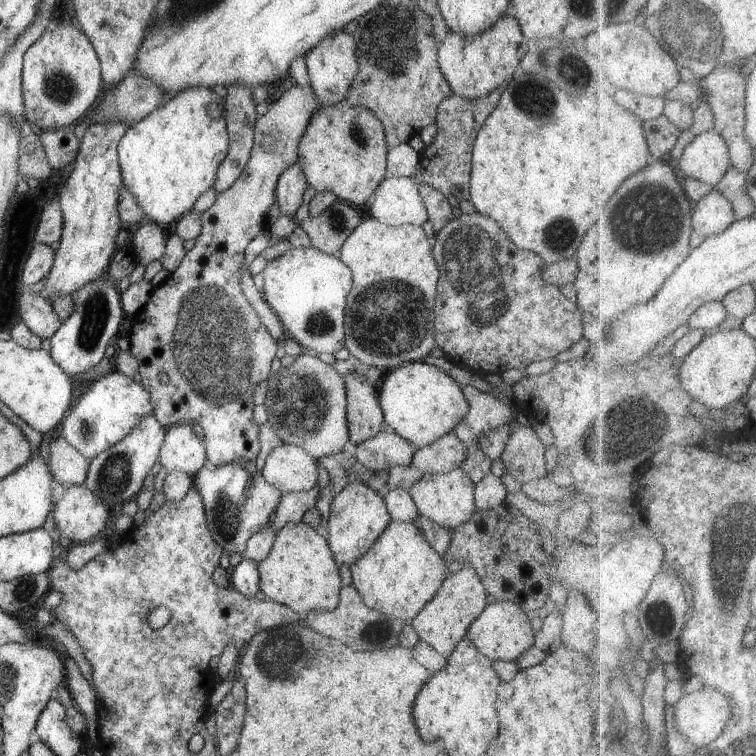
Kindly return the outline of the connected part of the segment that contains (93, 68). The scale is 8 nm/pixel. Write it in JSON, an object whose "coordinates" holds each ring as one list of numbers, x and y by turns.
{"coordinates":[[63,20,56,22,26,50,23,57,22,95,25,121,29,129,33,128,39,132,71,129,77,121,94,109,103,93,101,65,96,50,88,36,73,24]]}

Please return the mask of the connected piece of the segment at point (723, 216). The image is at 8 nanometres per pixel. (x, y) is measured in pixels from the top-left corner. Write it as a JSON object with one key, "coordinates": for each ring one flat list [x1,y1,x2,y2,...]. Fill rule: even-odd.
{"coordinates":[[717,188,697,204,694,212,695,232,715,236,726,232,737,222,735,205]]}

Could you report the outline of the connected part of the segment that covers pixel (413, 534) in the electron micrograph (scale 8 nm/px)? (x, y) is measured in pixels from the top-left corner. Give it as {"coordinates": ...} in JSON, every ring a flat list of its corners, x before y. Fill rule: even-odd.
{"coordinates":[[391,520,370,550,349,567,353,586,364,604,405,624,418,616,450,574,442,556,432,549,414,521]]}

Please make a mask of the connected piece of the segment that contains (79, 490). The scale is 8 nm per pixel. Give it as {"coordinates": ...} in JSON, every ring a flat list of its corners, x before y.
{"coordinates":[[72,485,54,507,54,522,60,535,73,545,87,544,106,528,108,510,104,502,83,485]]}

